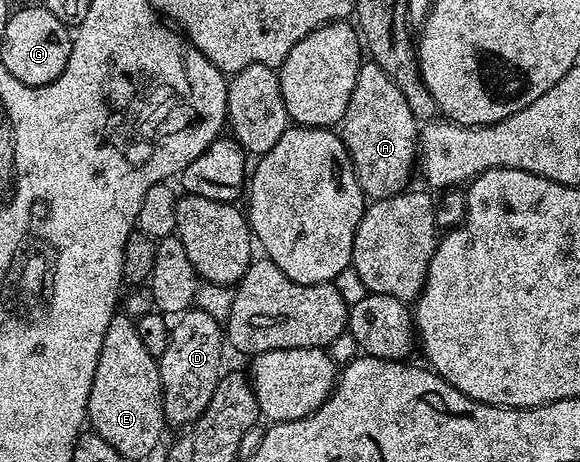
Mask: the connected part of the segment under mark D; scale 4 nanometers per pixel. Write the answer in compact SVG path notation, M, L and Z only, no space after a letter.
M199 309L183 311L173 320L170 328L168 349L158 359L160 381L162 382L162 408L166 414L167 424L182 423L189 425L204 413L208 401L212 401L212 393L216 393L216 385L222 380L222 343L224 347L224 327L207 312Z

